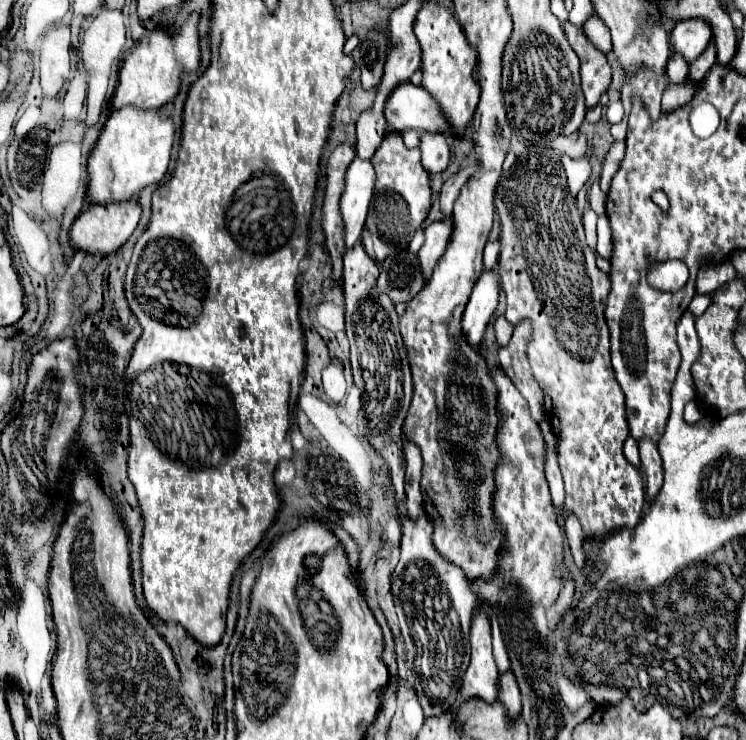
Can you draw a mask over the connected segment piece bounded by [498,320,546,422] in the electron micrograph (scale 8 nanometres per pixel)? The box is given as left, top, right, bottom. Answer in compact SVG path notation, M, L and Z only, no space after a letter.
M528 320L522 322L514 330L510 344L498 346L498 360L502 370L508 374L508 378L516 384L518 392L528 400L532 418L540 422L546 418L546 412L544 412L544 394L536 384L528 364L528 344L530 344L532 332L534 332L532 324Z

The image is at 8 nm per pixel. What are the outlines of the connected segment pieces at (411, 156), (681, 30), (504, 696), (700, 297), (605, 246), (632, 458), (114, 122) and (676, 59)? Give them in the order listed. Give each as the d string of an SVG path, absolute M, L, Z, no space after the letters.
M388 132L388 136L382 140L372 164L376 170L376 186L362 232L362 244L374 262L382 262L386 256L404 250L416 230L424 224L432 206L432 190L430 174L420 164L420 150L406 148L402 136L396 132Z
M692 18L674 26L670 34L670 48L676 54L680 54L686 62L692 62L704 52L710 38L712 38L710 26L700 18Z
M512 670L500 676L500 694L498 694L498 700L506 706L508 720L510 720L510 724L514 724L514 720L520 716L522 704L520 704L520 690L518 690L516 678L512 676Z
M696 294L696 296L692 298L688 310L690 310L694 316L700 316L700 314L708 308L708 304L710 304L710 296L706 296L706 294Z
M599 216L597 221L596 252L602 258L609 260L613 252L612 232L607 216Z
M632 436L626 440L624 450L626 450L626 452L624 452L624 454L626 454L626 460L638 468L638 466L640 466L640 460L638 460L638 444L632 440Z
M122 108L112 112L88 156L88 202L102 206L108 202L136 200L146 186L160 184L168 170L172 142L172 118L162 116L160 110L144 112L136 108Z
M674 52L670 54L670 60L668 60L668 82L672 84L678 84L678 86L684 86L688 84L688 66L684 60L680 60L680 56L676 56Z

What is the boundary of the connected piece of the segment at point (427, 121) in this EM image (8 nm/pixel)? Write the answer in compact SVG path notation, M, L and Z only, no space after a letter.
M412 82L398 84L386 100L386 122L394 130L426 130L448 132L448 120L444 118L436 100Z

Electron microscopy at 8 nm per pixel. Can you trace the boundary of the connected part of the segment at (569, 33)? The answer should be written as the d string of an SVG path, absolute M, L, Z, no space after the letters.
M564 22L564 32L572 50L580 58L582 92L586 96L586 106L592 108L600 102L602 92L606 92L610 86L610 66L606 62L606 56L586 40L582 28Z

